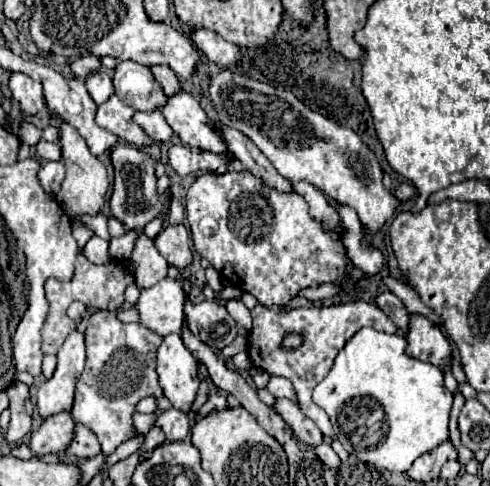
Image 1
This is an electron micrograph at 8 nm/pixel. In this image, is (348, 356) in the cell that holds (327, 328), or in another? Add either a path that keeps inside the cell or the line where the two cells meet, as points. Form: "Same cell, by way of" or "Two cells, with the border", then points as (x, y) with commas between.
Two cells, with the border (313, 398), (314, 388), (330, 372), (338, 352), (344, 348), (346, 342), (358, 330), (370, 327), (380, 332), (386, 332), (386, 334), (398, 333)

